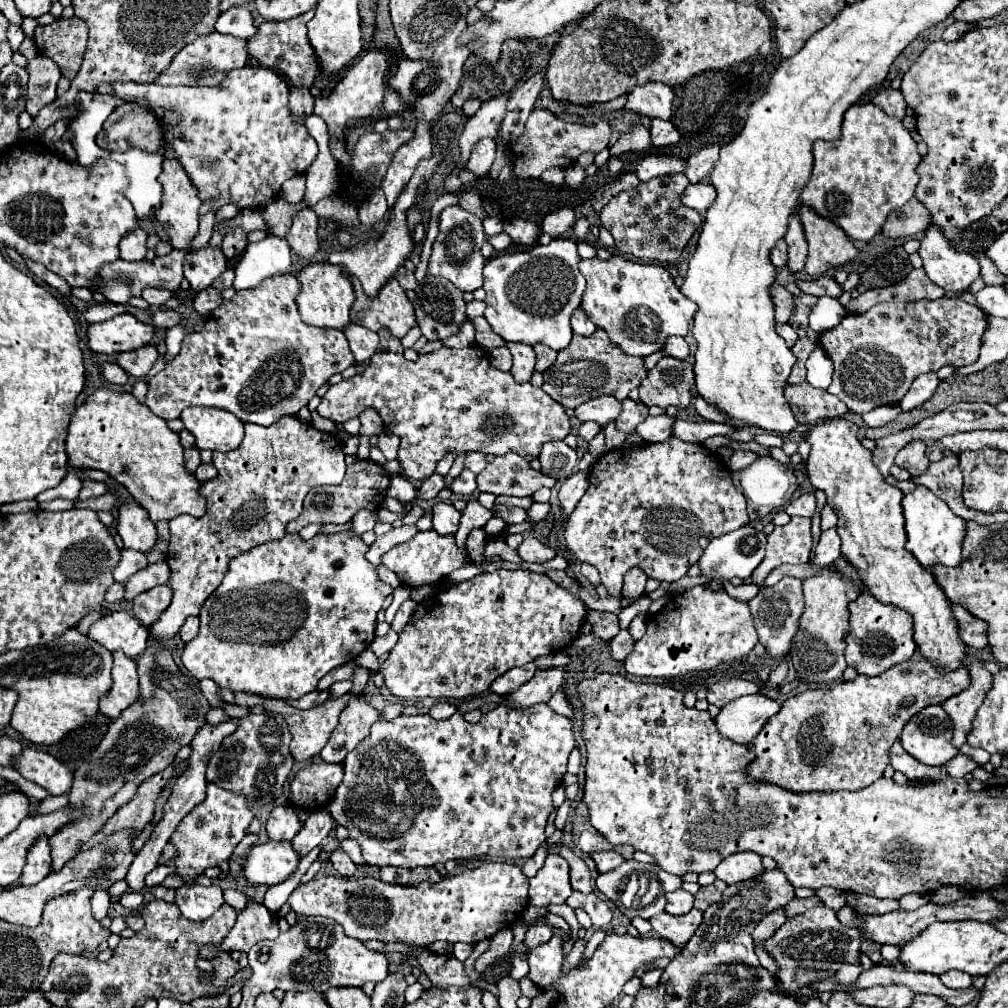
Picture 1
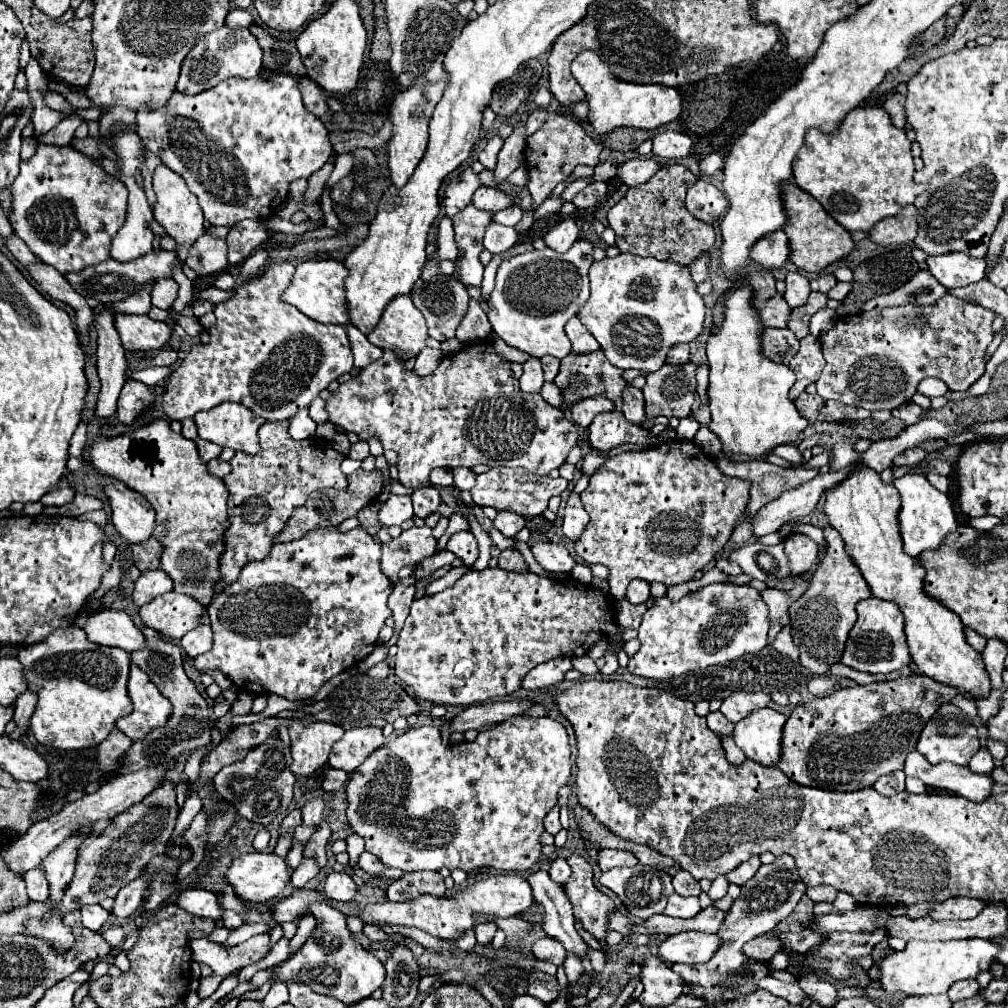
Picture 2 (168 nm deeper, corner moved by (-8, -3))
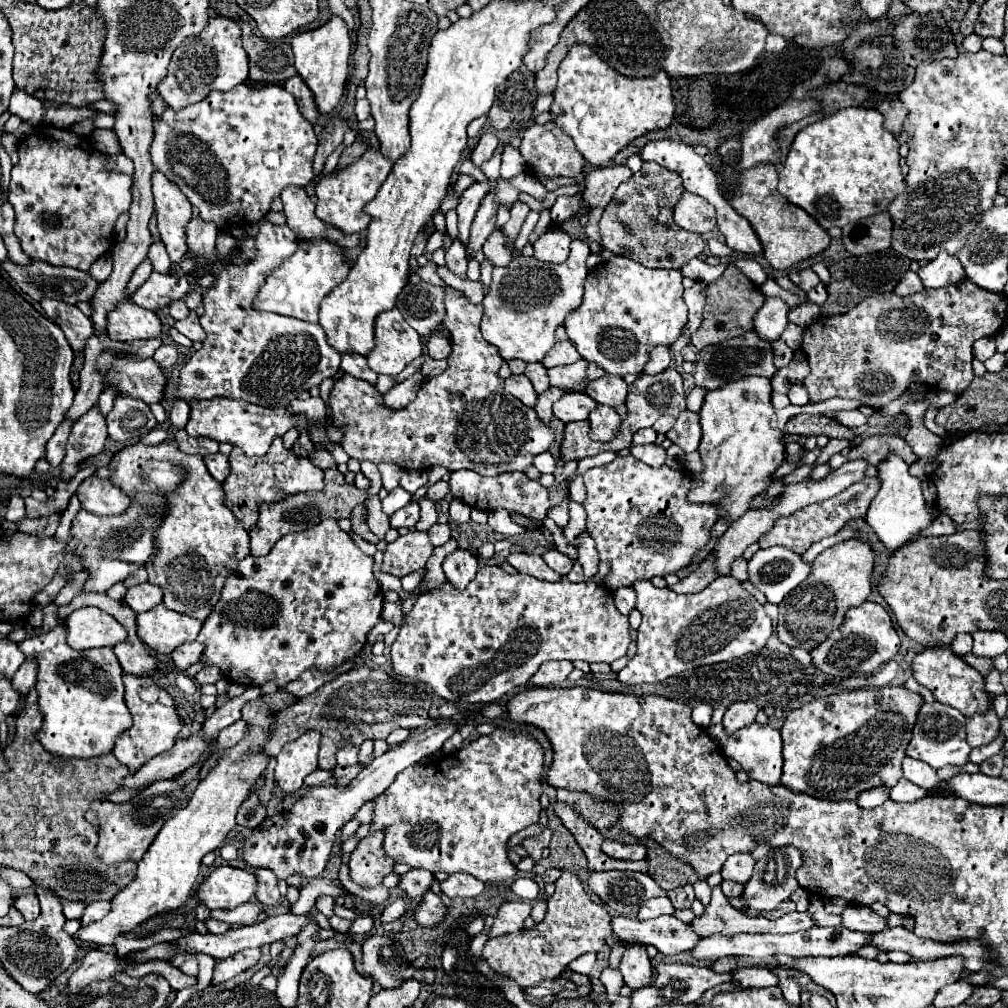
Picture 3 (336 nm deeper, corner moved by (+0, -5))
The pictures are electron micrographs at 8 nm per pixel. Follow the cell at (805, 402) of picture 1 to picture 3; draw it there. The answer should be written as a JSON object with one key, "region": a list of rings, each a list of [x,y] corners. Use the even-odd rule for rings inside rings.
{"region":[[[839,411],[837,419],[845,425],[845,427],[859,427],[859,425],[867,425],[867,417],[861,411]]]}

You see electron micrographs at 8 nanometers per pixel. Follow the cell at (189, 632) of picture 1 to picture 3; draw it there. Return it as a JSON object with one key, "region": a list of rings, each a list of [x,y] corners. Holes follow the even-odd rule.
{"region":[[[193,641],[193,643],[183,643],[181,647],[177,647],[171,653],[171,659],[179,671],[187,671],[191,665],[199,663],[201,655],[203,655],[203,645]]]}

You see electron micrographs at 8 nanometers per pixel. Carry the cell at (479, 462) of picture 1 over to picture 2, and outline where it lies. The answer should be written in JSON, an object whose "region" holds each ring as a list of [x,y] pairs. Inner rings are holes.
{"region":[[[467,467],[453,469],[453,477],[455,477],[453,487],[457,487],[457,489],[471,489],[477,483],[477,473],[473,473]]]}

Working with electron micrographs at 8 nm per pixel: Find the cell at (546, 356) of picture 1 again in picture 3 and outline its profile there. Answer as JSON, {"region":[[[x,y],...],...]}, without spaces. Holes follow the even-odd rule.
{"region":[[[529,363],[525,367],[525,375],[531,381],[533,389],[537,391],[537,395],[541,395],[543,391],[549,389],[549,377],[547,377],[547,369],[541,363]]]}

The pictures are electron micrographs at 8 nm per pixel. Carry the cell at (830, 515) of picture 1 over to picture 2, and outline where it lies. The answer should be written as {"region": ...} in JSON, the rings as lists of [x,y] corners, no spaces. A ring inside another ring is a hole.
{"region":[[[825,527],[823,533],[829,543],[829,553],[817,567],[809,589],[795,605],[791,605],[791,635],[795,645],[801,649],[801,665],[815,675],[829,673],[831,665],[841,661],[847,635],[857,621],[855,605],[871,595],[869,585],[859,573],[857,565],[851,561],[851,557],[847,557],[839,531]]]}

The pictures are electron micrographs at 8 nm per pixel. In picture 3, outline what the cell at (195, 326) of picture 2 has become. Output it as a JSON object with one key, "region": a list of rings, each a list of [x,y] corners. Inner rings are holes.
{"region":[[[191,311],[185,319],[177,321],[177,323],[175,323],[175,329],[177,329],[179,333],[183,333],[185,337],[189,337],[191,341],[203,341],[203,339],[205,339],[205,331],[203,331],[203,327],[199,325],[199,317],[197,317],[195,311]]]}

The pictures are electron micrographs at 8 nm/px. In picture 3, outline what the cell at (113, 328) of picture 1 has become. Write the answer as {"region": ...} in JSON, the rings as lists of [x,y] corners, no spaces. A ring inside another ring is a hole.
{"region":[[[123,299],[107,313],[107,335],[113,341],[135,341],[161,337],[161,321],[155,311]]]}

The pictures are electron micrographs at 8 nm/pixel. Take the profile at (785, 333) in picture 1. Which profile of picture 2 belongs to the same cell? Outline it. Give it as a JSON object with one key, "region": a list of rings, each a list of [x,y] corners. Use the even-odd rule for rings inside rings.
{"region":[[[765,329],[763,351],[779,363],[789,363],[799,351],[799,339],[791,329]]]}

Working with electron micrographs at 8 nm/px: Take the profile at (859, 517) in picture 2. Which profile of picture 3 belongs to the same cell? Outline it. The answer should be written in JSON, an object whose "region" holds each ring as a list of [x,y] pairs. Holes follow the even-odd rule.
{"region":[[[933,647],[929,651],[923,651],[923,653],[915,655],[915,659],[913,659],[913,677],[917,679],[919,685],[927,687],[933,693],[935,701],[959,709],[965,717],[973,717],[975,713],[983,715],[991,705],[991,701],[985,693],[983,675],[977,673],[973,667],[969,667],[965,661],[961,661],[959,655],[955,655],[951,649]]]}

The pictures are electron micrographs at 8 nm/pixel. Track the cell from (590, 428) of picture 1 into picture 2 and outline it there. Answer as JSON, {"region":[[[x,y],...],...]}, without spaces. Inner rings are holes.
{"region":[[[611,411],[611,413],[601,413],[599,417],[593,419],[589,425],[589,443],[595,449],[609,451],[617,445],[623,443],[645,443],[645,445],[657,445],[659,437],[651,433],[647,427],[631,425],[623,413]]]}

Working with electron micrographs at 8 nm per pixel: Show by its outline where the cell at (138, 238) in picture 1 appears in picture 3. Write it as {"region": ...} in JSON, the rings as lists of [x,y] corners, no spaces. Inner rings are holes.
{"region":[[[103,255],[103,259],[97,259],[87,273],[89,273],[97,283],[103,283],[103,281],[109,277],[109,273],[111,273],[111,257],[109,257],[109,255]]]}

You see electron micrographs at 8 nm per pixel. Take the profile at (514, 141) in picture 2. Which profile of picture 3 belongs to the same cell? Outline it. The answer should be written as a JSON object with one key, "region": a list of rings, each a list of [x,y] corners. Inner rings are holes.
{"region":[[[491,193],[483,199],[481,203],[481,209],[471,225],[471,237],[469,237],[469,243],[465,245],[465,251],[467,251],[467,257],[473,257],[481,247],[483,243],[487,241],[487,237],[491,235],[491,231],[495,229],[495,203],[491,203]]]}

